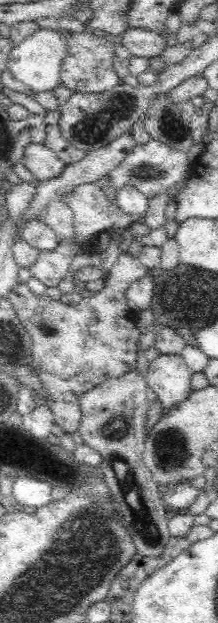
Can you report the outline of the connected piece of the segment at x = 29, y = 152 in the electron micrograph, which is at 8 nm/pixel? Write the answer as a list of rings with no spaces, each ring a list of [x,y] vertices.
[[[33,142],[25,148],[21,162],[41,182],[57,177],[66,166],[52,149]]]

